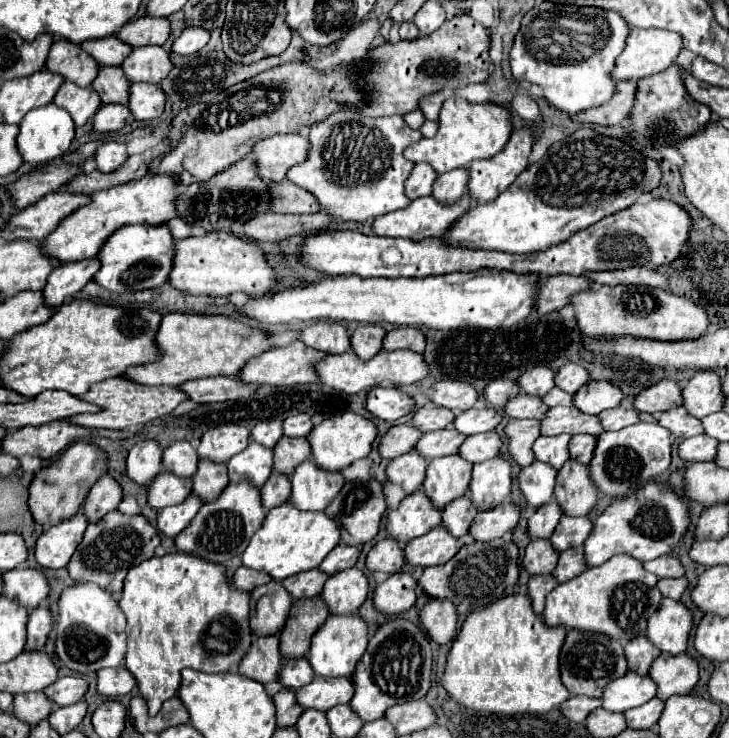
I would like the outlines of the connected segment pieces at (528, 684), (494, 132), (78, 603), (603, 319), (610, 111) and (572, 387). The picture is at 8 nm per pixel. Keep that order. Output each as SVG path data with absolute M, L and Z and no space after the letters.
M509 595L467 617L457 639L453 641L441 679L451 699L467 709L487 711L495 715L515 715L549 713L569 697L559 673L559 651L565 641L567 629L549 629L531 607L533 605L529 595Z
M447 99L437 119L437 133L431 139L421 139L405 149L405 157L413 163L429 163L437 173L445 173L457 167L467 169L475 159L495 157L511 135L509 111L493 103L469 103L465 99Z
M77 583L67 587L59 599L59 631L57 631L57 657L59 661L77 673L97 673L103 667L95 665L121 665L127 649L127 621L119 603L101 587L93 583Z
M603 285L599 289L589 289L575 293L569 301L575 309L575 319L579 329L589 337L637 337L637 339L657 339L657 341L680 341L698 339L709 326L705 311L693 301L673 295L665 289L655 289L647 285Z
M619 81L617 93L601 105L587 111L581 111L571 117L571 121L581 125L617 125L621 119L627 117L629 109L633 109L633 97L635 97L635 83L631 81Z
M567 363L563 365L557 375L555 375L555 385L561 387L567 393L577 393L577 389L581 389L585 383L589 381L589 373L587 369L583 369L577 363Z

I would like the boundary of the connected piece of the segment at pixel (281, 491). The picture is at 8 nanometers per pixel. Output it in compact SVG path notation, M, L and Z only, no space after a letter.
M271 473L271 477L267 479L267 483L261 487L261 499L263 499L263 507L269 511L277 505L283 505L289 501L289 493L291 493L291 485L289 485L289 477L285 477L283 473Z

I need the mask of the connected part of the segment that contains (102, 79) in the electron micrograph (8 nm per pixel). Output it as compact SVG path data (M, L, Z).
M101 67L93 89L101 95L103 103L127 103L131 81L125 77L121 67Z

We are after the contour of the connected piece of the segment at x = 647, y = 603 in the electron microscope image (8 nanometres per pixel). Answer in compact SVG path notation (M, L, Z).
M623 553L601 567L589 567L575 579L557 585L547 595L543 619L549 627L565 625L567 629L605 633L627 643L629 639L647 633L647 619L657 611L663 599L657 581L659 577L645 571L641 561Z

